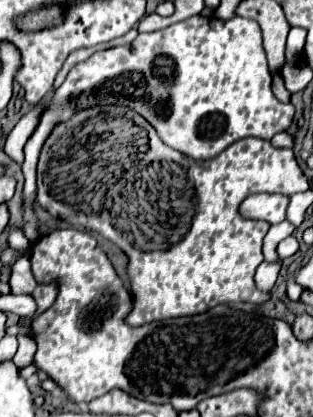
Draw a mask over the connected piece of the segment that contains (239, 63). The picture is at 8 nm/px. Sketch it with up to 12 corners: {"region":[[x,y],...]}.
{"region":[[192,16],[74,66],[24,146],[24,200],[52,130],[136,110],[210,160],[270,140],[260,26]]}

